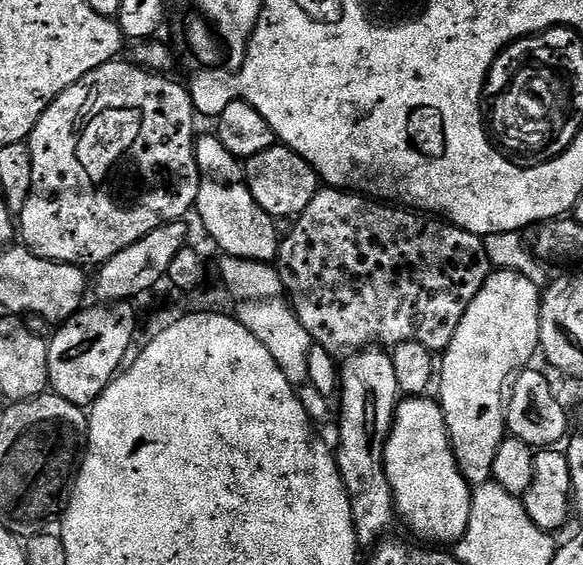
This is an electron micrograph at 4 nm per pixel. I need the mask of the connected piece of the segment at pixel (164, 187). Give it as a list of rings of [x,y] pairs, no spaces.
[[[115,60],[96,68],[88,76],[84,76],[81,84],[69,86],[60,97],[55,100],[44,112],[36,124],[36,128],[30,134],[28,145],[33,160],[32,176],[34,184],[30,189],[28,200],[20,212],[20,238],[29,249],[41,258],[47,258],[53,262],[68,262],[71,264],[101,264],[107,262],[112,256],[124,252],[132,244],[136,244],[144,236],[148,236],[156,228],[167,226],[170,222],[185,219],[186,213],[195,209],[198,200],[198,189],[202,178],[198,175],[198,161],[196,160],[196,133],[194,134],[194,118],[196,111],[193,100],[190,99],[190,91],[185,85],[173,82],[165,73],[155,73],[149,69],[143,69],[133,61]]]

